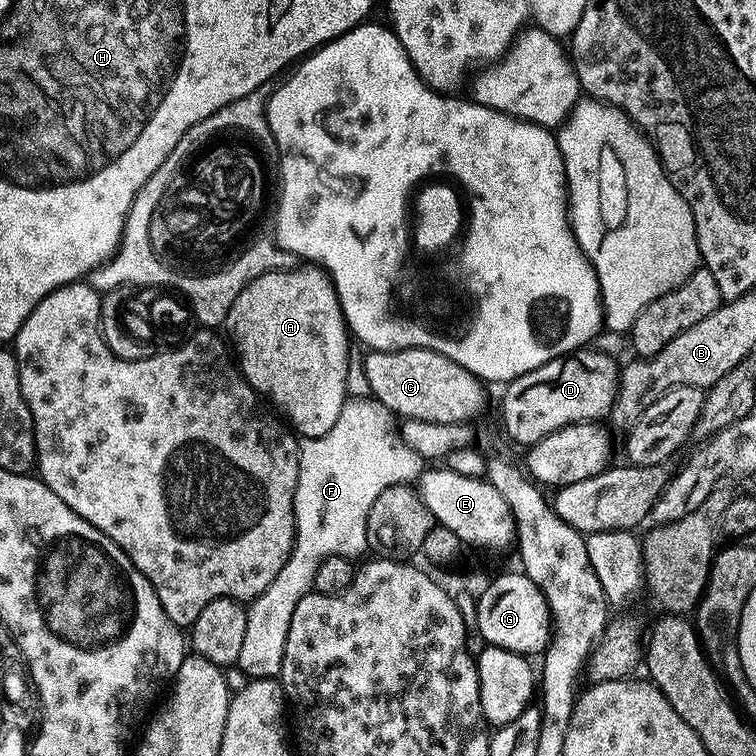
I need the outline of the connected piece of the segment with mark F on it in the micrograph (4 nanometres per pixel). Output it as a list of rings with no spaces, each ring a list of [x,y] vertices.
[[[375,398],[352,399],[345,399],[338,414],[338,422],[330,426],[326,435],[308,438],[301,443],[300,469],[296,483],[296,543],[286,566],[278,570],[278,578],[274,578],[268,589],[251,601],[247,609],[246,638],[242,638],[242,654],[238,654],[236,659],[236,664],[245,672],[245,677],[279,677],[294,606],[298,606],[307,592],[313,591],[321,561],[328,556],[356,558],[364,547],[369,547],[368,515],[370,506],[374,506],[374,498],[378,498],[378,494],[382,494],[382,490],[392,484],[415,481],[425,471],[426,461],[404,441],[397,417],[385,404]]]

